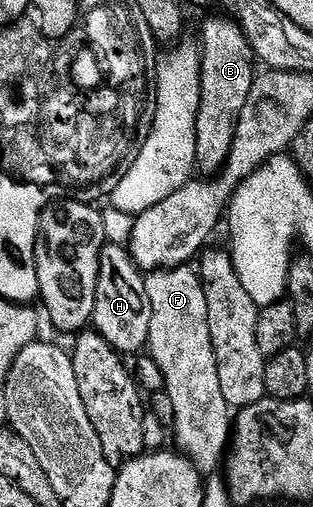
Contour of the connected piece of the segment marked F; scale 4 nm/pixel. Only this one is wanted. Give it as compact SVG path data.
M184 266L181 268L161 268L157 272L146 273L145 291L149 293L149 302L151 303L151 317L149 318L149 338L147 339L147 348L149 355L160 367L161 374L164 375L163 387L169 394L169 402L173 402L173 444L182 455L186 456L200 472L204 474L215 474L220 471L221 461L229 450L229 443L233 435L233 409L225 402L225 394L221 392L221 381L217 374L217 354L213 348L213 334L209 334L209 306L205 302L205 290L203 282L199 278L198 271L194 267Z

